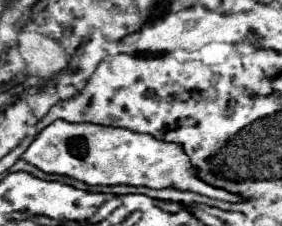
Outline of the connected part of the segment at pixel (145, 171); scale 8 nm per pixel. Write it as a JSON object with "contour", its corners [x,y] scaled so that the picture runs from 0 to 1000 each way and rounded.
{"contour":[[[195,535],[160,562],[110,650],[82,677],[82,704],[160,765],[238,774],[309,819],[465,819],[465,827],[628,827],[649,845],[691,845],[755,881],[848,889],[840,863],[791,836],[762,836],[706,801],[691,748],[677,748],[663,686],[621,633],[578,633],[535,597],[472,588],[429,562],[365,562],[337,544],[238,544]]]}

